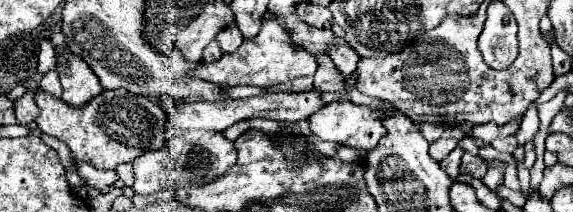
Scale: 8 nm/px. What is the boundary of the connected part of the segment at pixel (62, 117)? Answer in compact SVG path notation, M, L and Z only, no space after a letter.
M104 90L86 106L70 108L62 100L52 98L46 92L38 92L36 104L40 108L40 114L36 118L38 128L44 134L62 140L72 150L72 158L76 162L88 162L98 170L116 170L118 164L132 162L144 152L162 148L166 142L164 126L168 116L162 106L144 96Z

